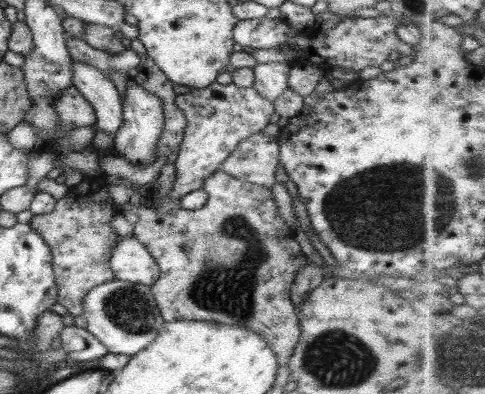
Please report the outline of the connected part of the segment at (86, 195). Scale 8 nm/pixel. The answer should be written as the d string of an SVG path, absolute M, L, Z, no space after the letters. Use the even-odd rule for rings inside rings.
M86 176L56 200L54 209L49 213L33 214L30 217L29 225L50 249L56 303L62 306L68 315L81 315L83 298L87 292L96 285L114 279L114 273L109 267L109 258L118 235L109 223L117 213L122 212L121 207L111 200L106 185L98 179Z

